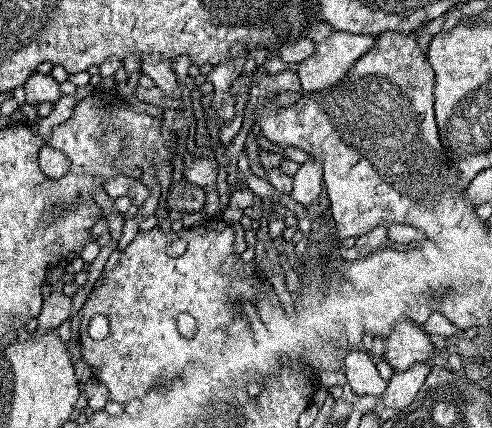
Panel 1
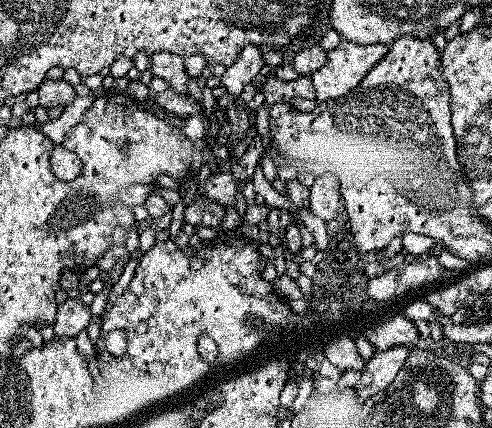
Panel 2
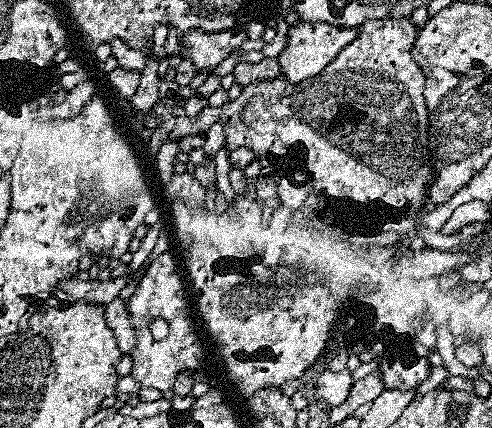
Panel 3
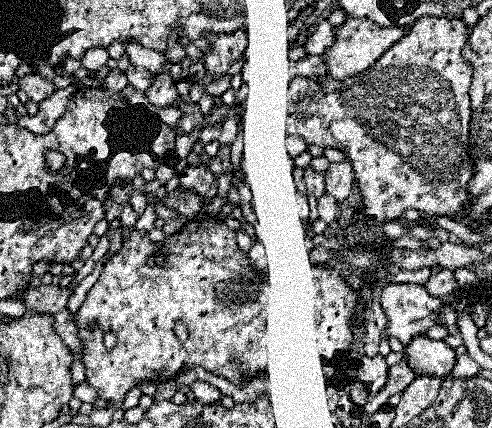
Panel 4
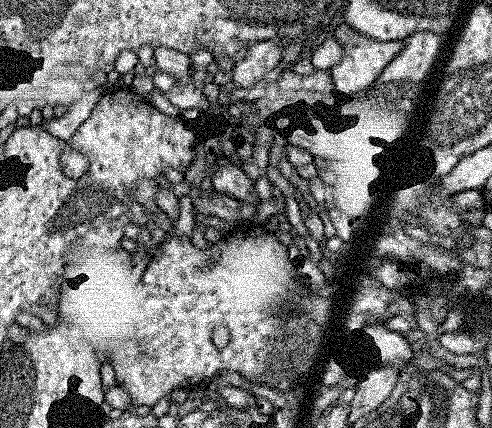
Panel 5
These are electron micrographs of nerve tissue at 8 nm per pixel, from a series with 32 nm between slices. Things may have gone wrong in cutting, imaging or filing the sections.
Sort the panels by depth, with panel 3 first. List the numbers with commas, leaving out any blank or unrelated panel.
3, 4, 5, 2, 1

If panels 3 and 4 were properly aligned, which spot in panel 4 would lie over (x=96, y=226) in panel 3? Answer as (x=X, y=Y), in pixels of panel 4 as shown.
(x=52, y=232)

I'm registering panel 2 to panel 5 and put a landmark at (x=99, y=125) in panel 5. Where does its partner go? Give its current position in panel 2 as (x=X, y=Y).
(x=92, y=128)

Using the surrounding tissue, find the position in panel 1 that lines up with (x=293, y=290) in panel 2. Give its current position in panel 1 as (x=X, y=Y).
(x=272, y=267)

